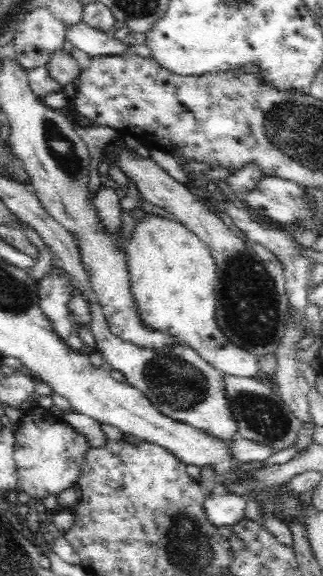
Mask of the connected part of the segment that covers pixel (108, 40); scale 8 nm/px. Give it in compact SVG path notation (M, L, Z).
M81 22L66 30L66 38L75 47L94 56L121 56L132 53L131 46L124 39L113 37L112 33L100 33Z

